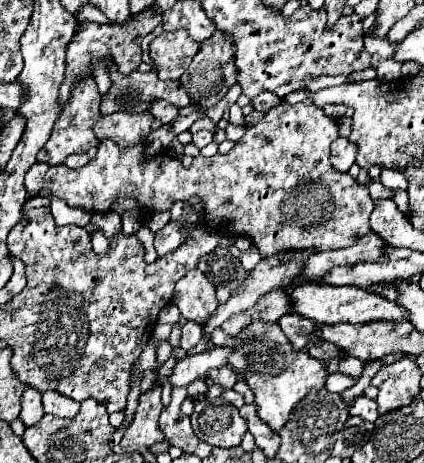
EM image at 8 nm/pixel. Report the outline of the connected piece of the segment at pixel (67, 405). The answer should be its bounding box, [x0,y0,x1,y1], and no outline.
[42,391,80,417]

